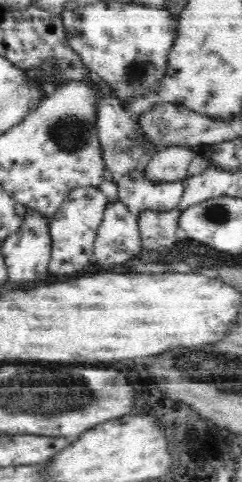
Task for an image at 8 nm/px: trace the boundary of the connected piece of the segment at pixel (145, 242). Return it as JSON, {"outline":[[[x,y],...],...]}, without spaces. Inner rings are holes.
{"outline":[[[177,208],[169,212],[144,211],[138,219],[142,247],[147,250],[163,250],[178,244],[177,228],[179,228],[181,211]]]}

